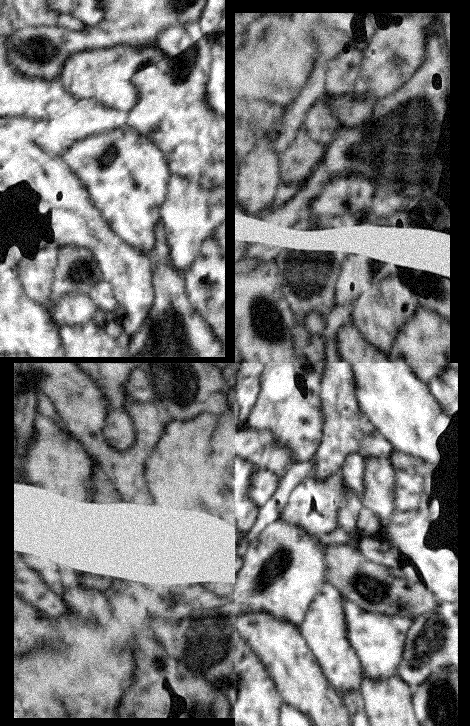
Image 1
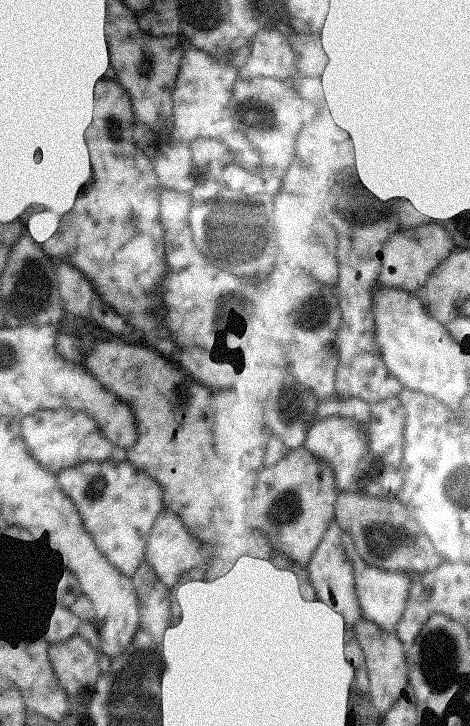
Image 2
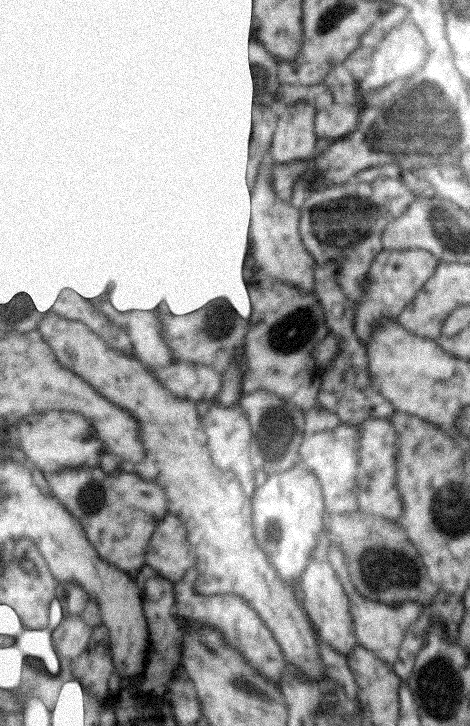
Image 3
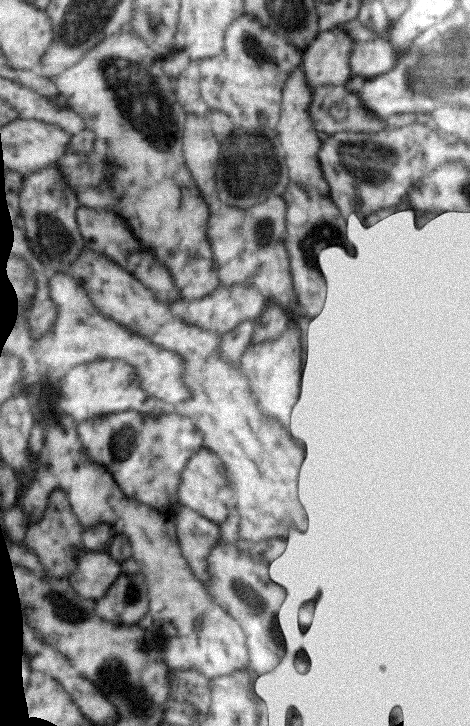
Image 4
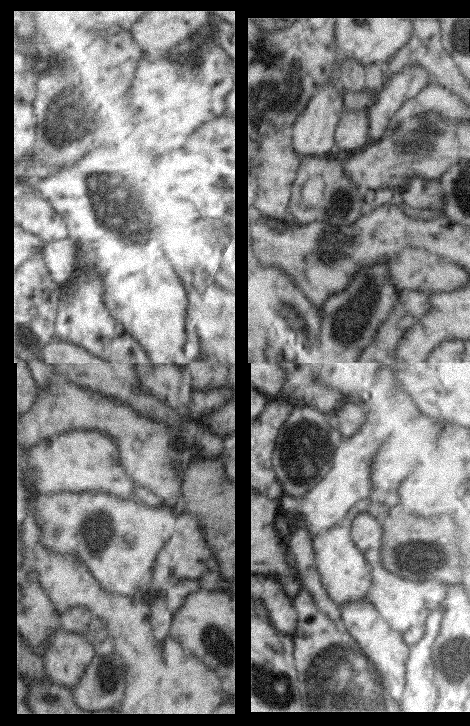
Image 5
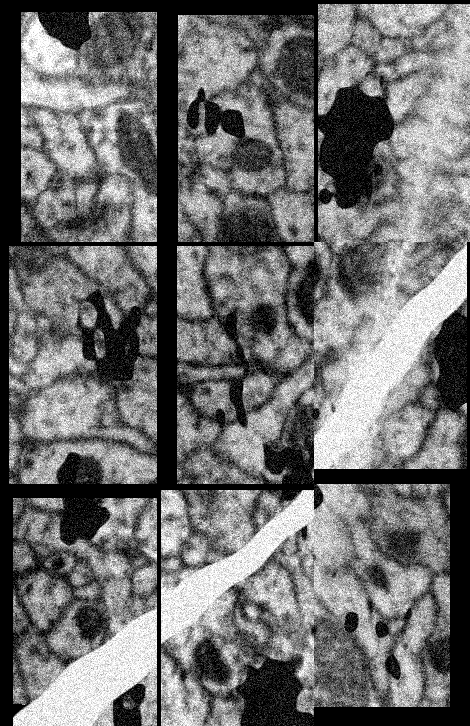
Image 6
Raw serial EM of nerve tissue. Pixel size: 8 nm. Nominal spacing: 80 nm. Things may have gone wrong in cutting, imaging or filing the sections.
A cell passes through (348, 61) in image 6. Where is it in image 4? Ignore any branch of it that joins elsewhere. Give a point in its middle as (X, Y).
(325, 63)

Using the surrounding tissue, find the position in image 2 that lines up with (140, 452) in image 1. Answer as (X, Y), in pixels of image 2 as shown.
(166, 86)

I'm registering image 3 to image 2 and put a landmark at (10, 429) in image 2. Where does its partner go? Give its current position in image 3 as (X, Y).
(2, 436)

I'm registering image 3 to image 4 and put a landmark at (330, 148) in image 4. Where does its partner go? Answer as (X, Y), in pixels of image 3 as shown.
(303, 217)

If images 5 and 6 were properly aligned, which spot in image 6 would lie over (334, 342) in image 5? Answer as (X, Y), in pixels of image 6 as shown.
(345, 285)

